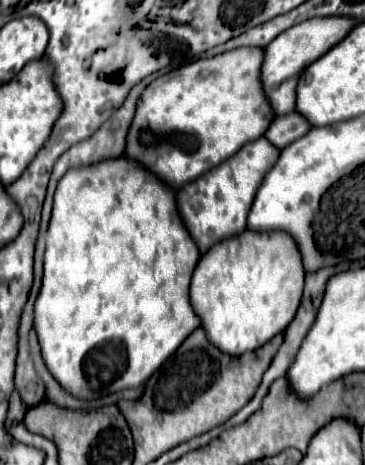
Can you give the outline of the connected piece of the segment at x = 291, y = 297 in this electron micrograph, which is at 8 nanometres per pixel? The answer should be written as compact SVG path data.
M252 232L222 240L198 262L190 302L202 318L202 328L218 348L244 354L264 346L294 320L304 290L302 254L286 232Z

